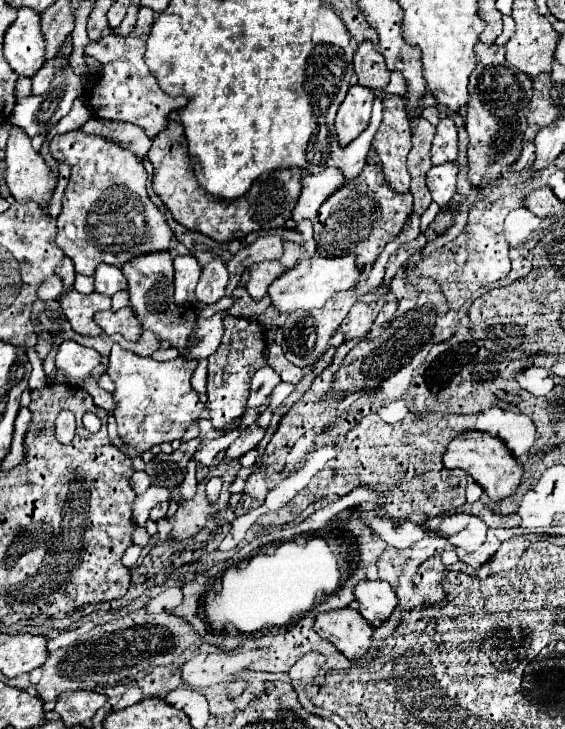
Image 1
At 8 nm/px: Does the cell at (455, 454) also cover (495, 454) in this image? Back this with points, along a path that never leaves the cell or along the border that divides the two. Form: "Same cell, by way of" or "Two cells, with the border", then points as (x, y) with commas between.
Same cell, by way of (476, 457)

